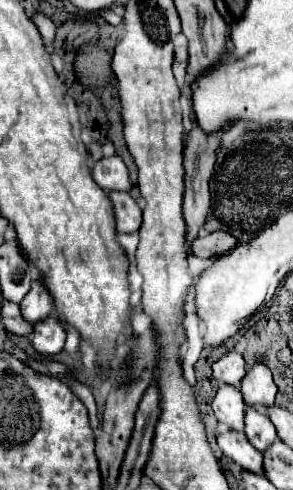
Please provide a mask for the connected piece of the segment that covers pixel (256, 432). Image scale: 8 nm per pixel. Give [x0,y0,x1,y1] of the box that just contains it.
[245,408,277,452]

